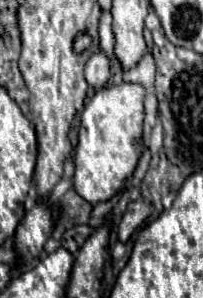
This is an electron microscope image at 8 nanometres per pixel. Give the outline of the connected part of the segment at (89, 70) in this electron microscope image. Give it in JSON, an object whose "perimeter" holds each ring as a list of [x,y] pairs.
{"perimeter":[[[104,50],[94,52],[86,62],[86,82],[90,88],[100,88],[110,78],[110,60]]]}

